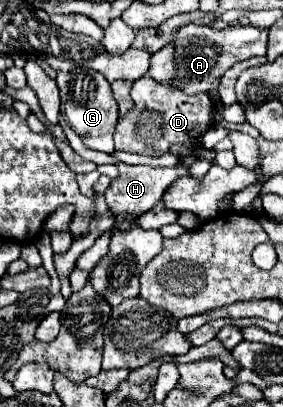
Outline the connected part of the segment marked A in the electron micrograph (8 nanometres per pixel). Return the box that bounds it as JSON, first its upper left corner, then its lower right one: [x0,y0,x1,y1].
[175,24,267,92]

